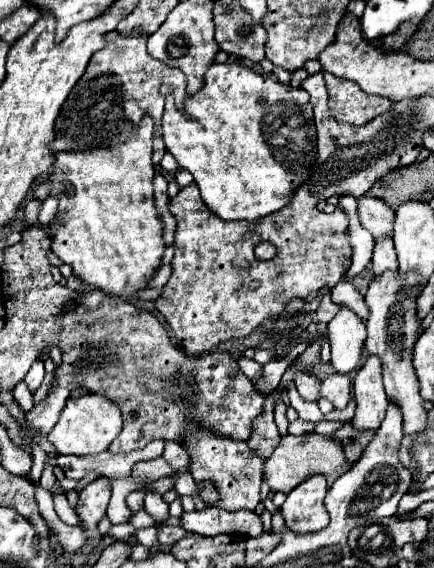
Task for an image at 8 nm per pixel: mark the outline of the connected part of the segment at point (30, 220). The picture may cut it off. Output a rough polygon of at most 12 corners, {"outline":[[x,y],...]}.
{"outline":[[32,198],[24,208],[26,224],[38,222],[42,200]]}

